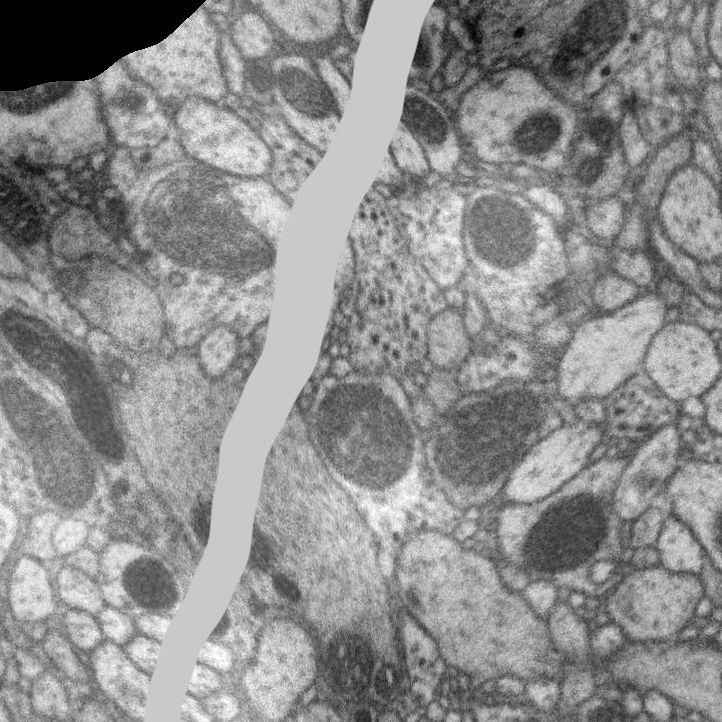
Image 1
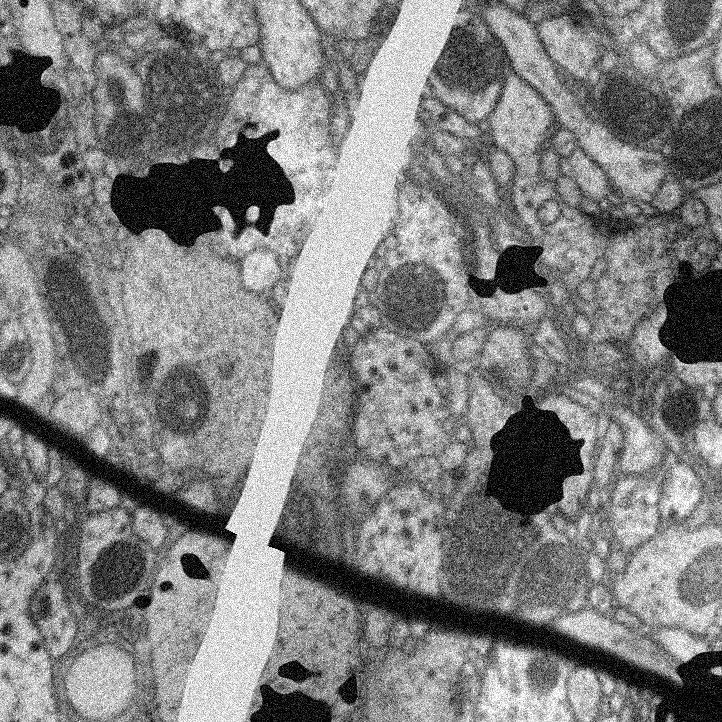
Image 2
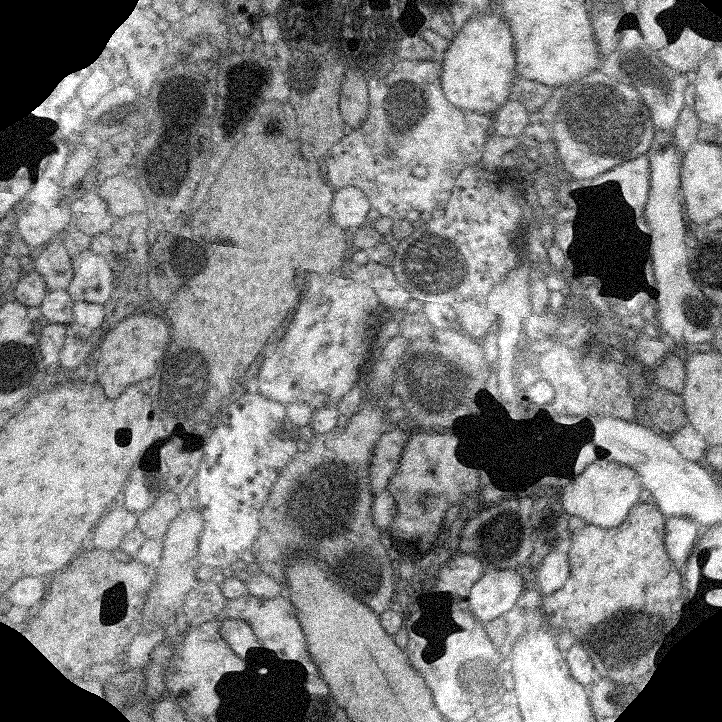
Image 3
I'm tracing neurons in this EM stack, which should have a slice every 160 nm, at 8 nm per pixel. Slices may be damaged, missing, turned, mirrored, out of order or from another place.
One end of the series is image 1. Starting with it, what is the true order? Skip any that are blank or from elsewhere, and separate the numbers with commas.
1, 3, 2

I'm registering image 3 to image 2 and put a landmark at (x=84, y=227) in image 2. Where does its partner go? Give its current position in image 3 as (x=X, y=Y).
(x=227, y=67)

